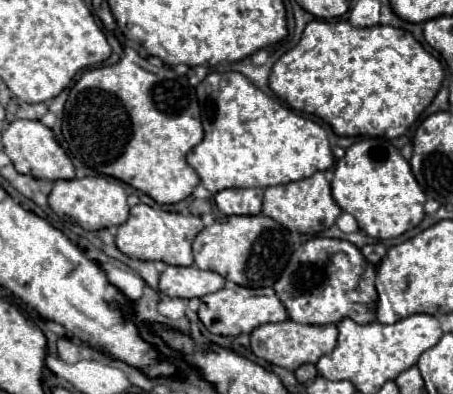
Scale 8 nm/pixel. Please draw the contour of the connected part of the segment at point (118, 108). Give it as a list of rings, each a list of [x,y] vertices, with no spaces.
[[[127,55],[115,65],[87,69],[69,91],[63,115],[63,137],[71,155],[83,165],[99,175],[109,175],[135,187],[159,205],[171,205],[187,199],[199,183],[199,175],[187,163],[187,153],[203,139],[199,103],[187,77],[177,75],[173,69],[153,73],[131,61]]]

